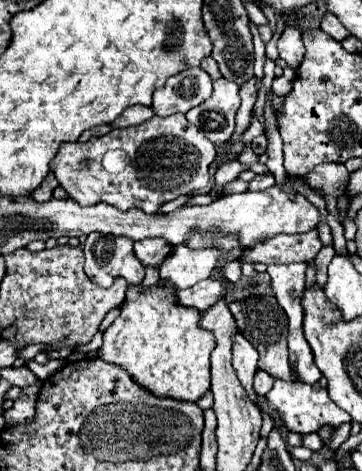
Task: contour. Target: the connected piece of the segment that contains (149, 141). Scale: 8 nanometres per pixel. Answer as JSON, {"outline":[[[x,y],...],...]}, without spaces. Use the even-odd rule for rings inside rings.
{"outline":[[[177,112],[165,118],[153,116],[139,126],[117,128],[83,144],[65,142],[51,162],[51,172],[77,204],[91,206],[105,202],[119,210],[139,208],[143,212],[157,212],[165,202],[175,200],[177,196],[205,190],[209,184],[207,170],[215,154],[215,146],[203,136],[203,132],[189,124],[185,114]],[[113,148],[121,148],[129,156],[129,164],[119,174],[111,174],[101,166],[105,152]]]}

